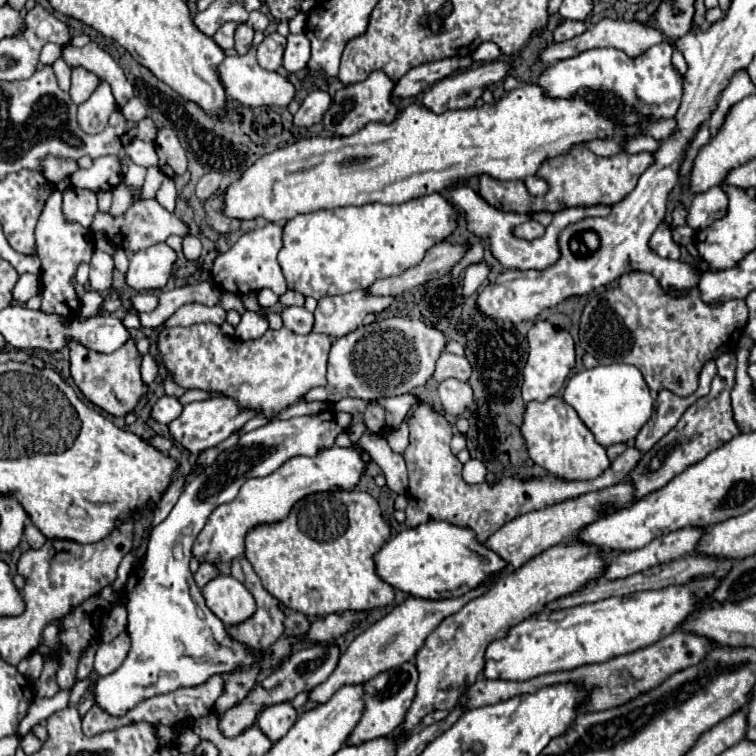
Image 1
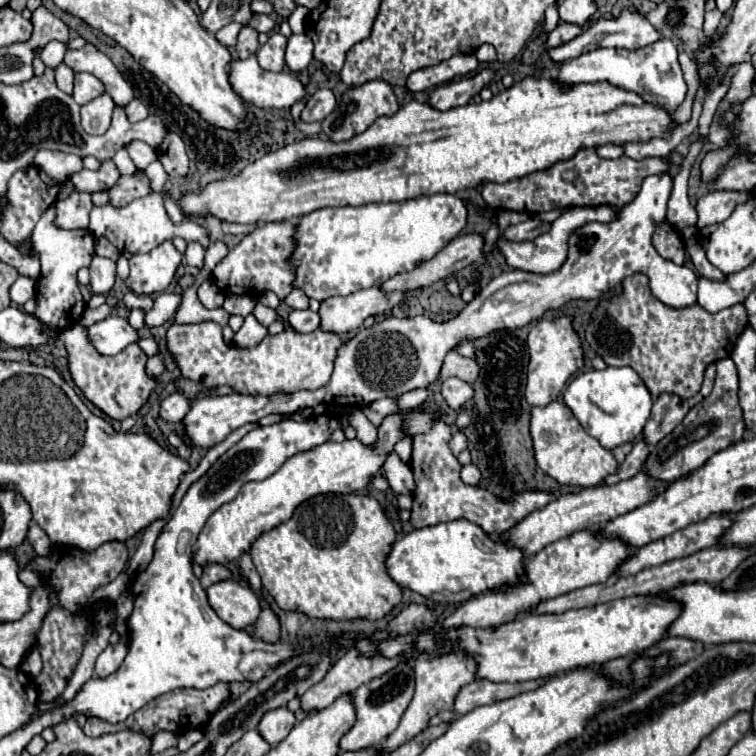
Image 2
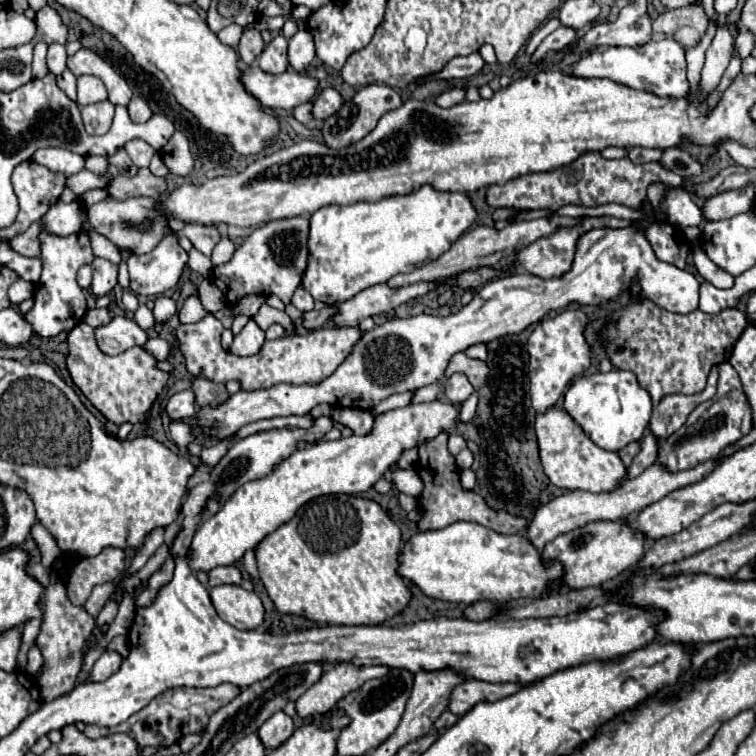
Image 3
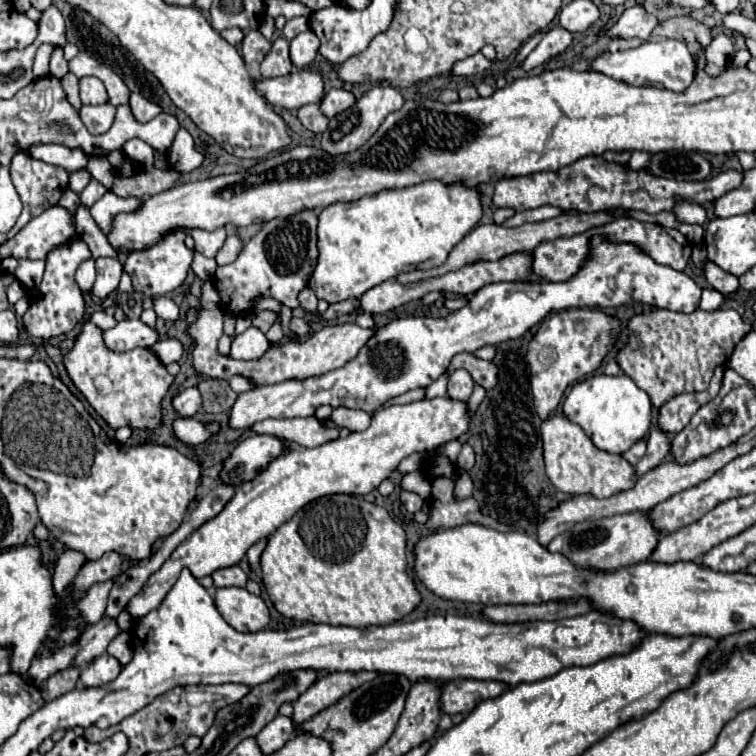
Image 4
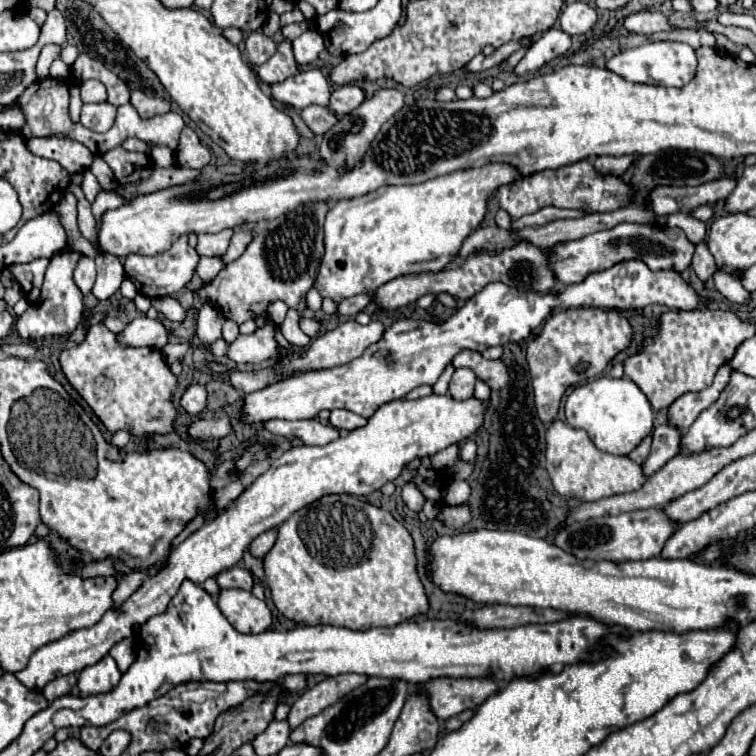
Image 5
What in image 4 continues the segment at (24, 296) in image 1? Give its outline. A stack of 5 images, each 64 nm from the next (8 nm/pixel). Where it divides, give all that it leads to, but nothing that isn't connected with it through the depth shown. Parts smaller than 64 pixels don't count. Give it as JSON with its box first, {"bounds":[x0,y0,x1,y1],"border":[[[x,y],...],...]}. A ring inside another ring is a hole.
{"bounds":[8,280,26,304],"border":[[[14,280],[12,284],[10,284],[10,288],[8,288],[8,300],[12,302],[12,304],[16,304],[20,298],[24,298],[26,296],[26,288],[18,282],[18,280]]]}

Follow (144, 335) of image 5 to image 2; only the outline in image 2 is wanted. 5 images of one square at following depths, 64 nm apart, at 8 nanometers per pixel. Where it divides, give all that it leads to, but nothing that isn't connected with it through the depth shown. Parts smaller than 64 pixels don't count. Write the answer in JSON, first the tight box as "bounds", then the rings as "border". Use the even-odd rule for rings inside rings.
{"bounds":[86,314,138,356],"border":[[[110,314],[108,318],[94,322],[86,330],[88,330],[88,340],[92,342],[92,346],[100,354],[108,354],[108,356],[118,354],[132,342],[138,342],[136,330],[128,324],[128,320],[116,314]]]}

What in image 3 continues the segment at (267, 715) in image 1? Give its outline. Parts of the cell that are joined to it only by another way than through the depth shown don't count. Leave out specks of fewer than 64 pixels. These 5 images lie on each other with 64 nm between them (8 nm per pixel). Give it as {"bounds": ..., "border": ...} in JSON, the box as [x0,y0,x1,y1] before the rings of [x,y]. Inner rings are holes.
{"bounds":[258,710,294,750],"border":[[[282,710],[272,714],[260,728],[258,728],[258,736],[264,742],[266,750],[274,750],[278,748],[282,742],[286,742],[294,732],[294,722],[288,714],[284,714]]]}

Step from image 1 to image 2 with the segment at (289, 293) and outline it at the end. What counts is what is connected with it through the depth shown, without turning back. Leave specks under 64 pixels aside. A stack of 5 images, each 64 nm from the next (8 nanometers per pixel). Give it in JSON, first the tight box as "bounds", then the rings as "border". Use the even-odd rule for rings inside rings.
{"bounds":[284,290,308,310],"border":[[[292,290],[292,292],[284,298],[284,302],[286,302],[290,308],[300,308],[300,310],[308,308],[308,296],[306,296],[302,290]]]}

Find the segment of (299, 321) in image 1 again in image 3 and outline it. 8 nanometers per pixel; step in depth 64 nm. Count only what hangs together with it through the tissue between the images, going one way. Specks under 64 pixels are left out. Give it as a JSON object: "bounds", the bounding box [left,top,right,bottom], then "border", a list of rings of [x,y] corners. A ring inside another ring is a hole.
{"bounds":[302,306,336,330],"border":[[[332,306],[316,312],[316,310],[310,310],[310,312],[304,312],[302,314],[302,326],[308,328],[308,330],[314,330],[314,328],[322,328],[328,324],[328,316],[332,316],[336,310]]]}

